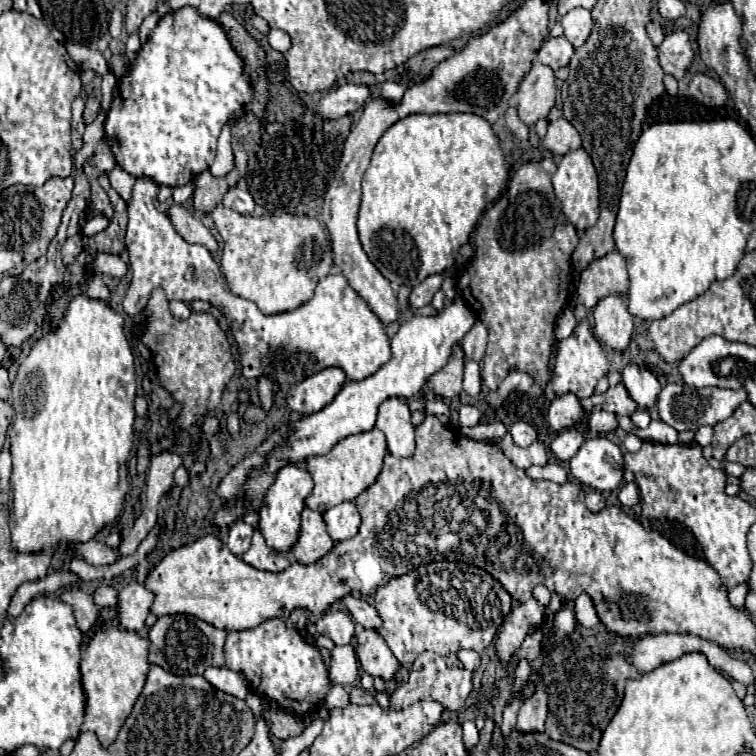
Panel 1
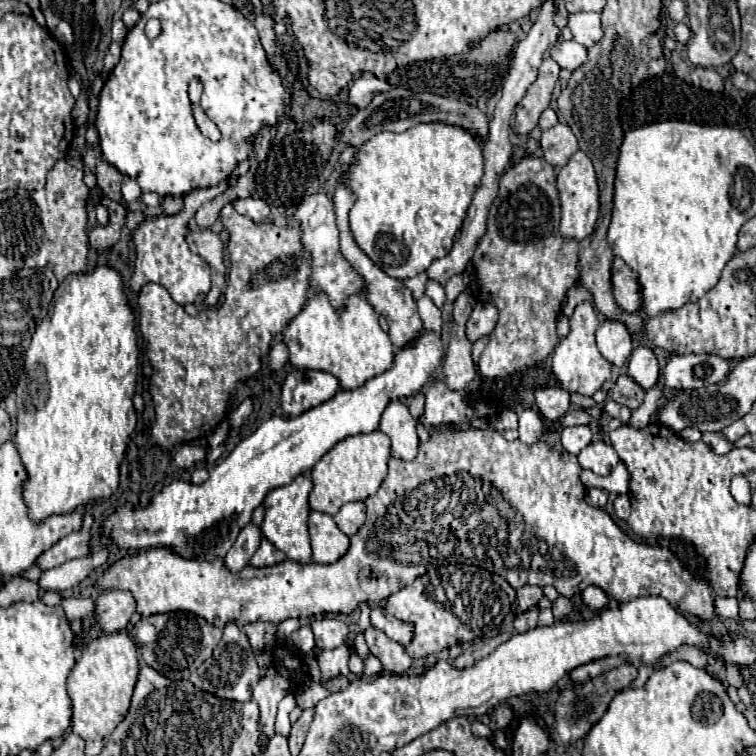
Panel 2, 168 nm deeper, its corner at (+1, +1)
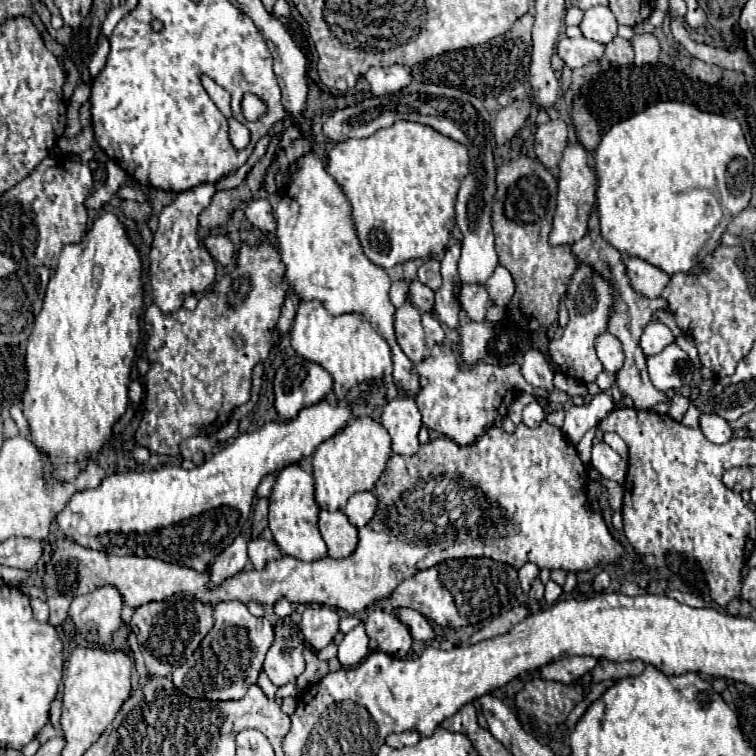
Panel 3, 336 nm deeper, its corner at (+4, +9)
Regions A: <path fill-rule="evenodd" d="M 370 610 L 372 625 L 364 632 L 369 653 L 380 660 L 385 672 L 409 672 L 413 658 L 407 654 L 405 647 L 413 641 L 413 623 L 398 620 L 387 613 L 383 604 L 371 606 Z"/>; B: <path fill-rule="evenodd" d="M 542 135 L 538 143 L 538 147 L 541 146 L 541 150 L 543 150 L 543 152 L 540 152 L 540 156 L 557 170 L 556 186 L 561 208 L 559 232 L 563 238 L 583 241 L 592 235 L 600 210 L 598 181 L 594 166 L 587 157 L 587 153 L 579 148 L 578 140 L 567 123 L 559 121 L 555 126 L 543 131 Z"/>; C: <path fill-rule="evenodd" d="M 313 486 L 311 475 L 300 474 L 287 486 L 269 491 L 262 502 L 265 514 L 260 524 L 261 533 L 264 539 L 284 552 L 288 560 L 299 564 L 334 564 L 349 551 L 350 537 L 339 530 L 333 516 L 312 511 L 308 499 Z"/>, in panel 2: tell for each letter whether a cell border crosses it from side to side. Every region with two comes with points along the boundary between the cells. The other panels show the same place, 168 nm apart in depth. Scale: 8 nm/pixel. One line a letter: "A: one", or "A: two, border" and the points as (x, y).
A: two, border (372, 625), (381, 629), (404, 647)
B: two, border (580, 149), (568, 160), (557, 170)
C: two, border (312, 511), (308, 516), (307, 531), (311, 548), (311, 559), (314, 562)

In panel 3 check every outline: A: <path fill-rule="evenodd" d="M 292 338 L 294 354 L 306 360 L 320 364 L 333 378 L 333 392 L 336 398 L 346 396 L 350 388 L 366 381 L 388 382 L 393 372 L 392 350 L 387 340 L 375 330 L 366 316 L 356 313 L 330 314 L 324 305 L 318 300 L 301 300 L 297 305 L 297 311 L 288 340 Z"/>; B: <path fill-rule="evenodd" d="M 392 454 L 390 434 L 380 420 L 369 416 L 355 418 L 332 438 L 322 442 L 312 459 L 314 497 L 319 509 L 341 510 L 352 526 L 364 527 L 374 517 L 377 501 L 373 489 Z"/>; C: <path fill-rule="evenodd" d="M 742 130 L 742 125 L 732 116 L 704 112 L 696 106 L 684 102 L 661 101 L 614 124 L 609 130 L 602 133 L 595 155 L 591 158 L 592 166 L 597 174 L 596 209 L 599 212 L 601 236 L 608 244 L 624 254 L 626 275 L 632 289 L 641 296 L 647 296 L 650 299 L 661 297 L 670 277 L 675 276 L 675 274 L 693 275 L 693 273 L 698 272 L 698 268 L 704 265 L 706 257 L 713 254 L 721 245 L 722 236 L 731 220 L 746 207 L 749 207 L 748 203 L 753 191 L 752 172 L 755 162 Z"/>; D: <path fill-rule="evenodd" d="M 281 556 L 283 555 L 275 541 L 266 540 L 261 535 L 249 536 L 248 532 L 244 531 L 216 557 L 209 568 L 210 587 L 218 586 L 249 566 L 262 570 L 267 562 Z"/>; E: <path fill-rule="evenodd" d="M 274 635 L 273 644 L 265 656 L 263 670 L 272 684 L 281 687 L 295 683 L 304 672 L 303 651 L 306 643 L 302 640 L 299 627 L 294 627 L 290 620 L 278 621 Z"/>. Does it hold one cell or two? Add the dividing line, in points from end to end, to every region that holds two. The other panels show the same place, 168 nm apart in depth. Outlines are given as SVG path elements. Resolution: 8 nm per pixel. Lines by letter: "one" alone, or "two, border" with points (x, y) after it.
A: one
B: two, border (372, 491), (356, 491), (346, 501), (342, 508), (343, 510)
C: two, border (624, 254), (644, 259), (671, 276)
D: two, border (248, 535), (246, 552), (250, 565)
E: one

